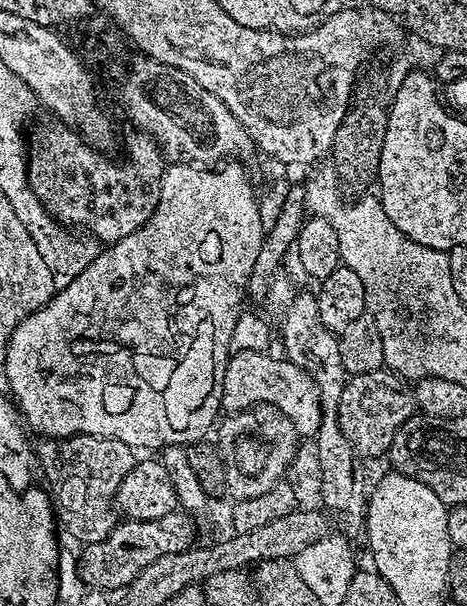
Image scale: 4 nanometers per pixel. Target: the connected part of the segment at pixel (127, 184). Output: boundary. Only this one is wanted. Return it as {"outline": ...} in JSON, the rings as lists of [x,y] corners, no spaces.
{"outline":[[[54,121],[51,127],[38,131],[28,143],[28,174],[30,188],[41,199],[42,206],[50,212],[59,224],[67,223],[70,227],[83,227],[86,233],[97,239],[99,244],[118,243],[128,233],[136,233],[154,216],[162,192],[162,174],[166,172],[168,160],[161,147],[145,131],[135,130],[135,135],[126,139],[126,159],[109,159],[97,147],[91,146],[78,134],[73,126],[61,121]]]}

